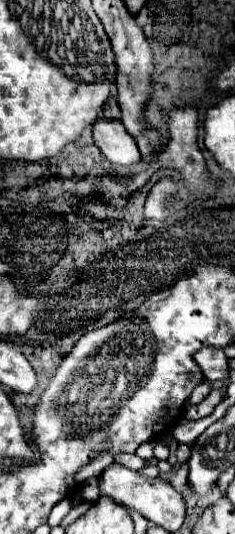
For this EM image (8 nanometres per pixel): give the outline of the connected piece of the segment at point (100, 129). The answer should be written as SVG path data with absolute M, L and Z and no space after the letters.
M96 119L92 129L94 145L102 151L102 155L116 165L132 165L140 161L140 151L136 147L134 137L126 131L122 121L118 119Z

